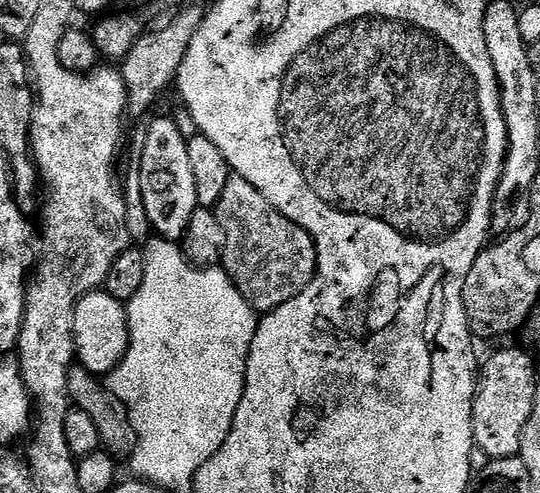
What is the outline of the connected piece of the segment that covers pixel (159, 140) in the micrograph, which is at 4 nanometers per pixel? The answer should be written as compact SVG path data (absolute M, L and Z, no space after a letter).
M174 117L155 118L146 127L148 139L141 158L141 194L149 224L158 237L178 243L187 230L193 212L199 206L197 184L193 184L193 167L189 164L187 138L181 136Z

